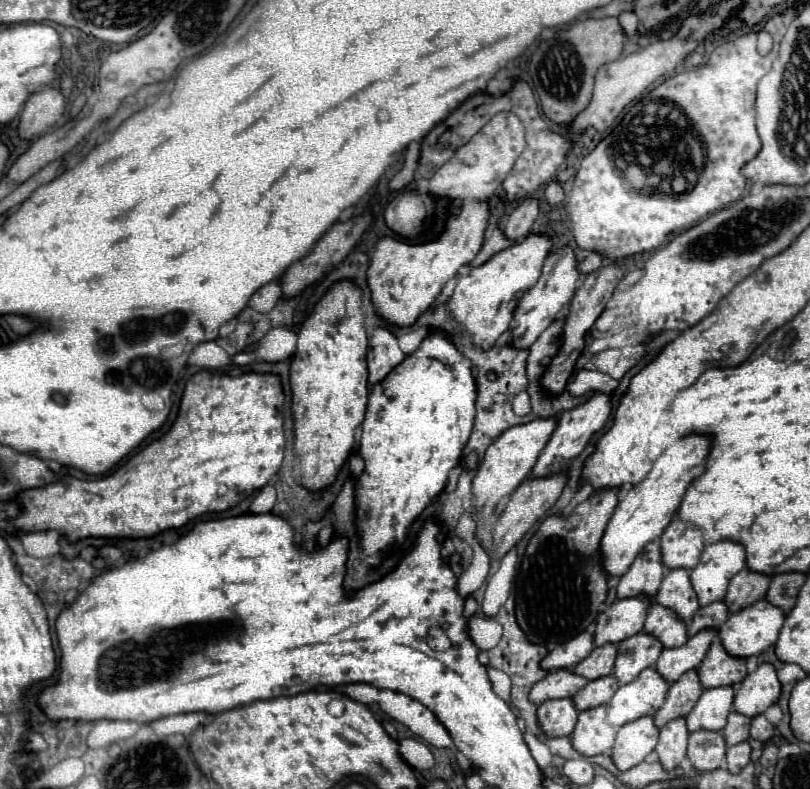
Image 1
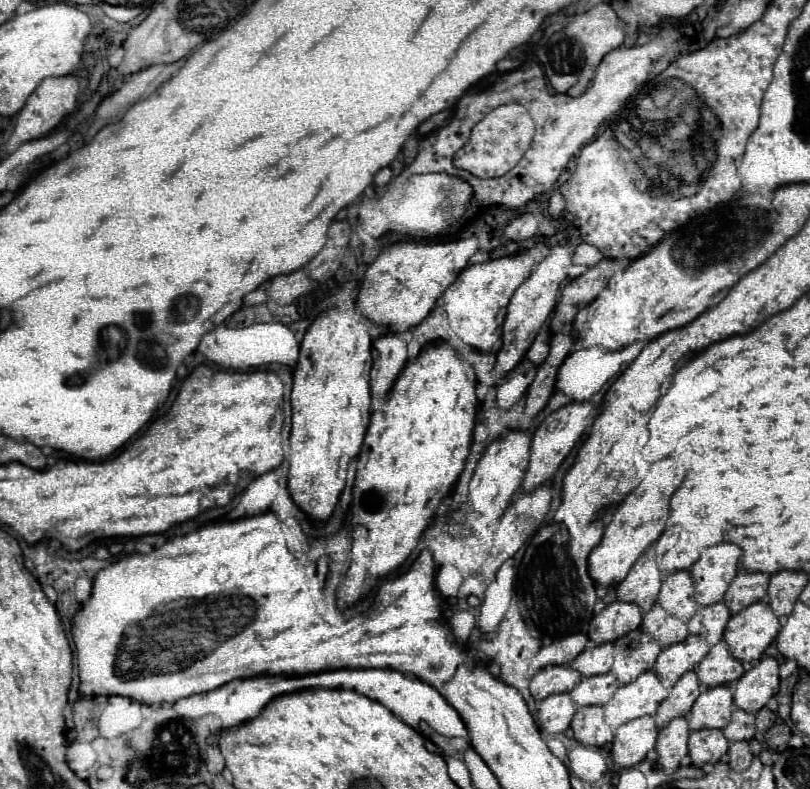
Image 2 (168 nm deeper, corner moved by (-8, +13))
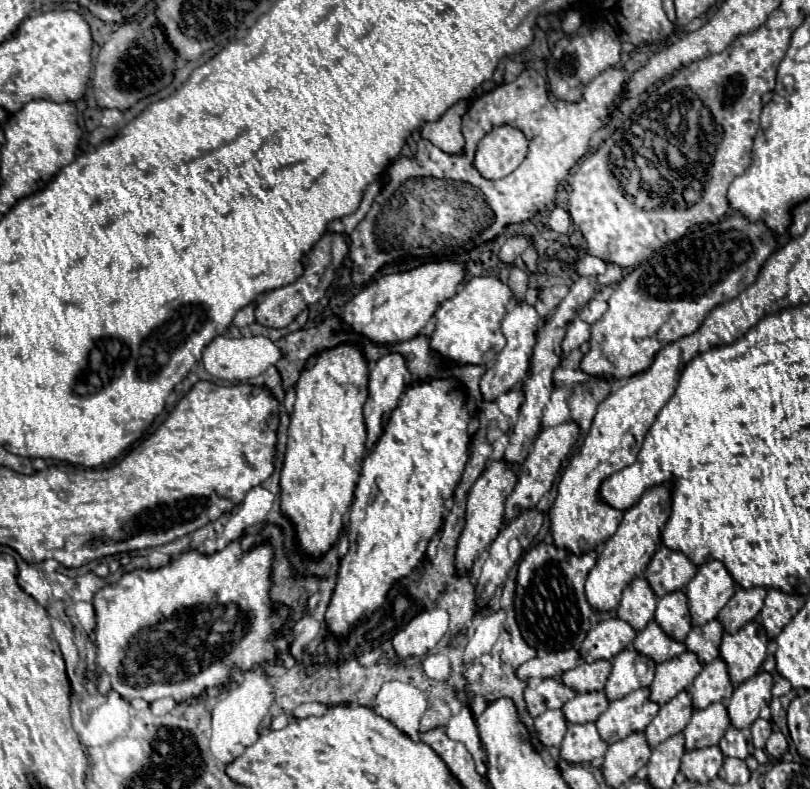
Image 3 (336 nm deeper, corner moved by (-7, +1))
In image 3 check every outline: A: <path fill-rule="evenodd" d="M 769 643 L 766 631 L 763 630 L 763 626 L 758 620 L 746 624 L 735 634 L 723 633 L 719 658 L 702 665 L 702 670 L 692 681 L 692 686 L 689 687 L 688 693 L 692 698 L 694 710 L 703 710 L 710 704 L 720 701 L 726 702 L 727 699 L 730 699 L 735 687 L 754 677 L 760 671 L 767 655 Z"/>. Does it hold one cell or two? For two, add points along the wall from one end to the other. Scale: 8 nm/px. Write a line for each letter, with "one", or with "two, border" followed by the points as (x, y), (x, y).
A: two, border (719, 656), (725, 664), (729, 681), (734, 687)

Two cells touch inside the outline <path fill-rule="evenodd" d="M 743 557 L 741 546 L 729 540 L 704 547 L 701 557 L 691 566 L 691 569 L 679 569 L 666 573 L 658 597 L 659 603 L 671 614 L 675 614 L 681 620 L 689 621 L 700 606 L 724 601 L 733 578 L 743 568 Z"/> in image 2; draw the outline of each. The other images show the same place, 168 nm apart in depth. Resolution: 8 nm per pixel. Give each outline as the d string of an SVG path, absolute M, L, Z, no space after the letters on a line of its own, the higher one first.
M729 540L702 549L701 557L690 569L700 606L724 601L733 578L743 568L743 557L741 546Z
M690 569L666 573L658 601L671 614L689 621L700 607L696 597L695 577L692 577Z

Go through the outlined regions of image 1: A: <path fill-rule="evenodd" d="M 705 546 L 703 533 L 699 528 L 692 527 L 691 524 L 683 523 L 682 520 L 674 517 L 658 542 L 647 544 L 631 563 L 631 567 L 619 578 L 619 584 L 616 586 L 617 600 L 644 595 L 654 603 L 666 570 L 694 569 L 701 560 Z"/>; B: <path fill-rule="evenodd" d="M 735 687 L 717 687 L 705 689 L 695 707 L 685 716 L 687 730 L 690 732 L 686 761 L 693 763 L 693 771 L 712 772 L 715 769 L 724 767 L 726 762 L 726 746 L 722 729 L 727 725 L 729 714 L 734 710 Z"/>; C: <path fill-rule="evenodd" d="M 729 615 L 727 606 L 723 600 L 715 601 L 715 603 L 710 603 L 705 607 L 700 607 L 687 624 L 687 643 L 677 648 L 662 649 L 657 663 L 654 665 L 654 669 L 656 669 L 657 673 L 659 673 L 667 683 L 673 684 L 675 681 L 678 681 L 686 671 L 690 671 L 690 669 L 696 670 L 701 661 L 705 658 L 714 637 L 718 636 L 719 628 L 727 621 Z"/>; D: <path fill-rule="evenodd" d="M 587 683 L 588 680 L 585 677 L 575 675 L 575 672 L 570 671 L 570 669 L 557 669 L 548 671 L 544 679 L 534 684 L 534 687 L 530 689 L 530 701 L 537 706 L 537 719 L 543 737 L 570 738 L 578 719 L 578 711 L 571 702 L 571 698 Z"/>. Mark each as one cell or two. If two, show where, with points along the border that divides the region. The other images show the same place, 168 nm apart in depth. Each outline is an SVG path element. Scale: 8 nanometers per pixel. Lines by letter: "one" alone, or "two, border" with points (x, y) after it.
A: two, border (658, 542), (660, 562), (666, 569)
B: two, border (721, 731), (699, 729), (690, 733)
C: two, border (717, 632), (712, 628), (704, 627), (688, 638)
D: two, border (570, 698), (551, 698), (537, 706)

